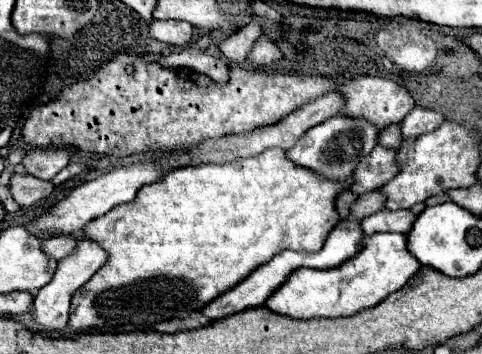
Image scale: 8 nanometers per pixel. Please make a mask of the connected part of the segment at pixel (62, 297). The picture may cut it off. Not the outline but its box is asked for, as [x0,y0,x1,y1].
[34,240,108,334]

